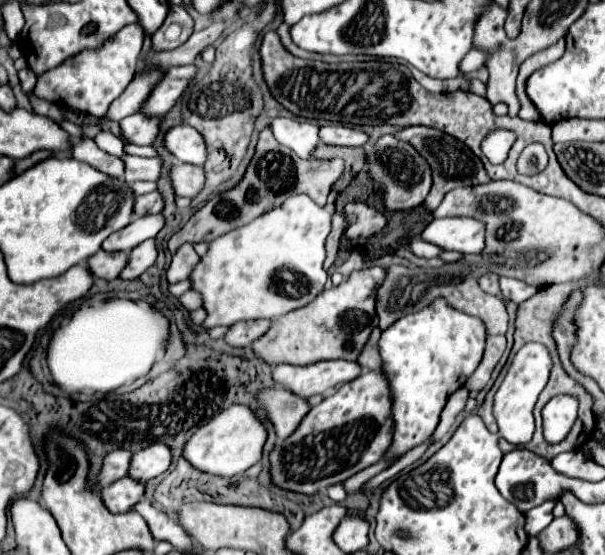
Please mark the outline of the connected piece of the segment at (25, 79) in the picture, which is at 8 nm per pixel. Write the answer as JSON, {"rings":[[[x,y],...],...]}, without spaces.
{"rings":[[[25,67],[25,69],[21,69],[21,71],[19,71],[19,79],[21,79],[23,91],[33,91],[37,77],[35,77],[35,73],[33,73],[29,67]]]}

